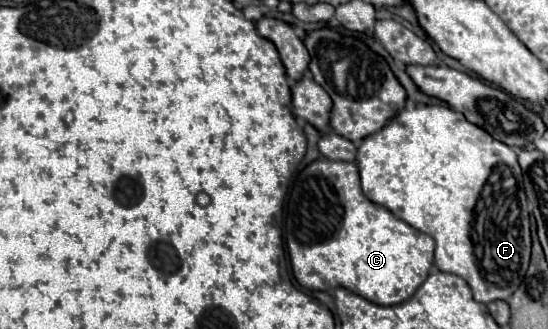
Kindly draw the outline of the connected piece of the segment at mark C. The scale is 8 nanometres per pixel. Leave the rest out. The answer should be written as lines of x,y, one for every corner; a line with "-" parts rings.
323,156
305,166
287,190
285,242
293,274
303,288
327,292
337,286
343,286
367,298
369,302
383,306
405,302
415,294
415,290
429,276
435,252
435,240
431,236
415,230
395,214
391,214
387,208
365,198
365,194
361,192
359,168
355,162
333,162

